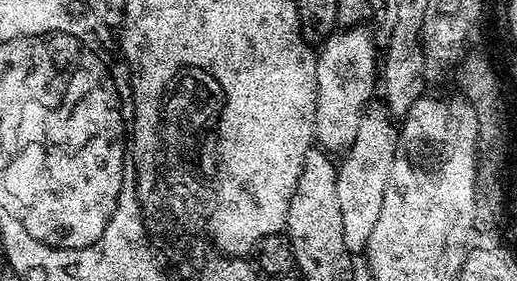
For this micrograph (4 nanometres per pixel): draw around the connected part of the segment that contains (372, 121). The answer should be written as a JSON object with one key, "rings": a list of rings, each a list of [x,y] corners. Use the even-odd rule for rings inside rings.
{"rings":[[[370,106],[365,109],[359,122],[359,131],[349,151],[340,157],[337,164],[339,210],[343,213],[343,242],[347,242],[350,254],[361,254],[371,242],[371,233],[383,207],[383,194],[387,194],[387,182],[391,178],[391,166],[395,162],[398,125],[388,108]],[[394,123],[394,124],[393,124]]]}

